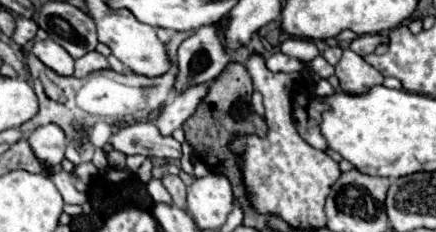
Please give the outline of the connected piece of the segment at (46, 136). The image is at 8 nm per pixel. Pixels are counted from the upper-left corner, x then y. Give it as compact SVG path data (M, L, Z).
M55 124L37 127L29 137L29 145L45 169L61 163L65 157L65 133Z

